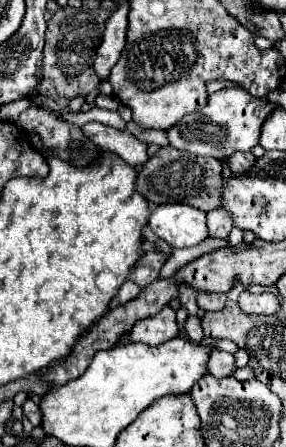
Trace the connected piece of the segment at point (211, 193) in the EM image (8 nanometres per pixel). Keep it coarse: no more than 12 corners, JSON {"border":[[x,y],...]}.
{"border":[[160,147],[136,179],[152,205],[222,207],[222,161]]}

